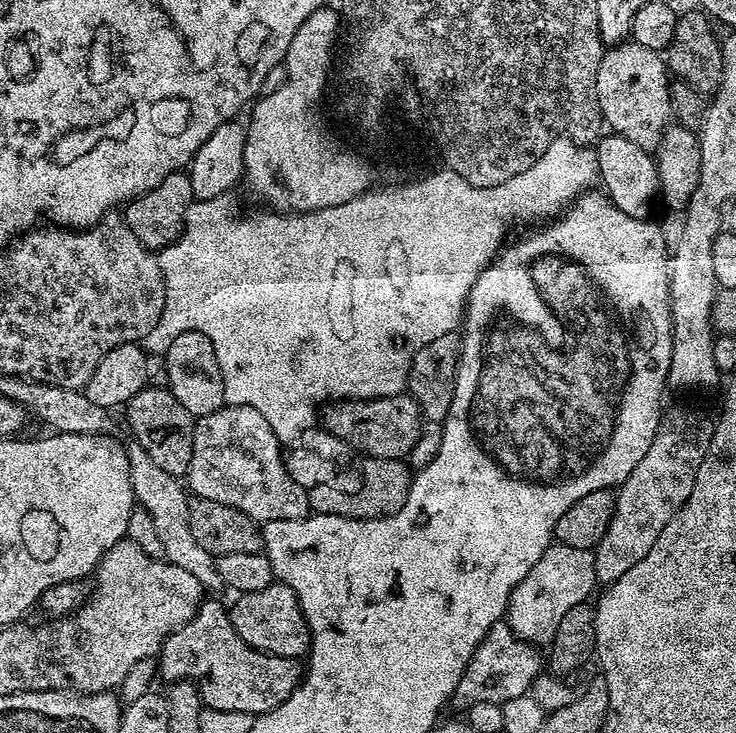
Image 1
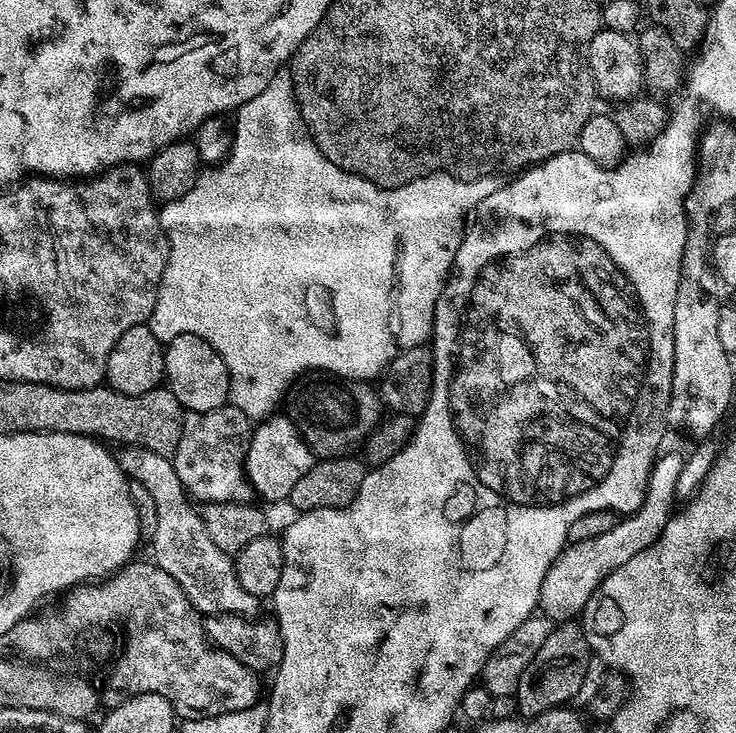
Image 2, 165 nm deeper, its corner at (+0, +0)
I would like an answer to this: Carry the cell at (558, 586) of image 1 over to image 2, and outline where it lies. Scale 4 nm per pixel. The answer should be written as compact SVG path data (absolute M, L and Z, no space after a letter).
M661 451L652 464L648 489L638 512L617 519L616 524L606 530L606 534L597 534L595 538L586 538L586 542L574 542L564 547L542 580L539 607L543 615L554 622L568 622L579 617L586 602L590 602L594 590L598 590L607 576L614 574L618 566L630 562L634 554L646 550L659 538L666 522L674 516L672 503L678 500L676 487L681 463L682 456L678 453Z

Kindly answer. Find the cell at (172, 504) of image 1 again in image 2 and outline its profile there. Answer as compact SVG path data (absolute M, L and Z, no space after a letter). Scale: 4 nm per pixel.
M135 446L121 447L118 459L125 476L154 498L154 510L158 510L158 522L150 534L151 559L159 568L166 570L166 574L170 574L170 578L174 578L178 586L182 586L193 609L209 616L255 617L262 604L261 597L246 594L246 590L242 590L236 577L233 557L218 550L210 534L206 534L206 526L202 522L197 505L182 486L171 459L162 454L154 454L154 450Z

